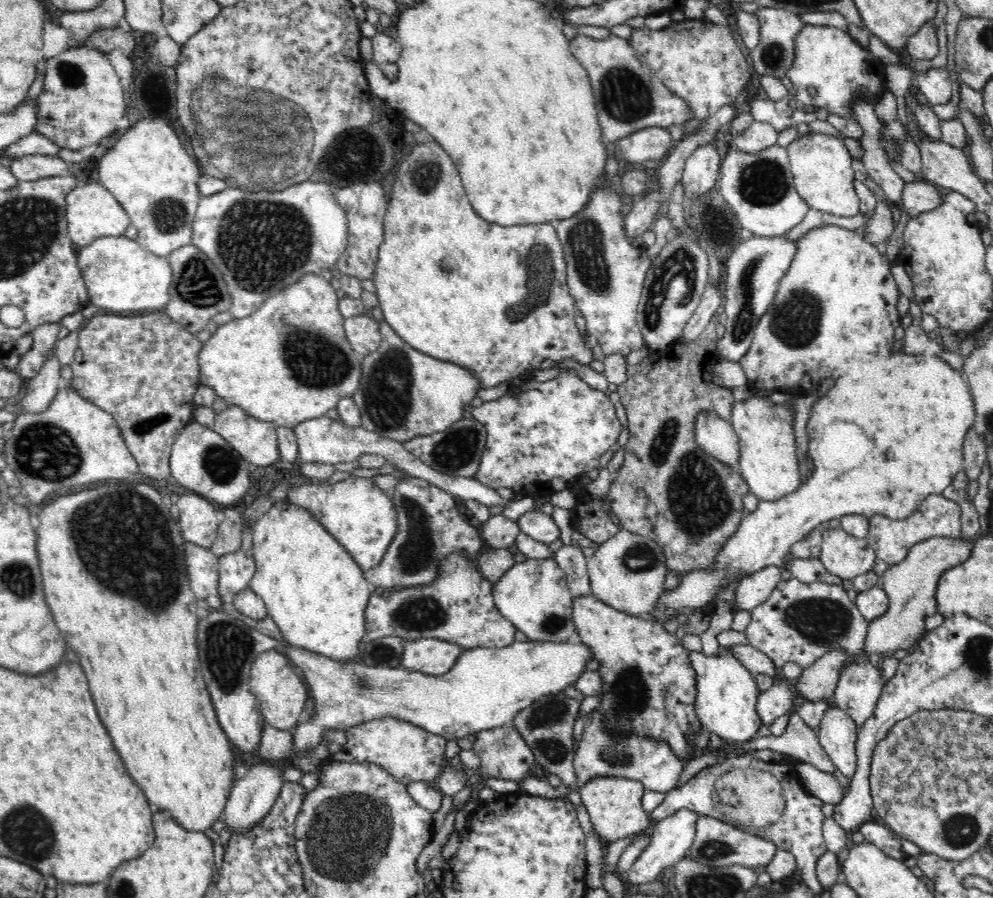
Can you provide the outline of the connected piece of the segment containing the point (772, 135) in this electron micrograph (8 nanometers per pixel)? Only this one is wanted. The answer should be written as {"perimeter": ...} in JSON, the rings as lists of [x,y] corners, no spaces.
{"perimeter":[[[754,120],[748,130],[734,133],[732,146],[748,155],[749,159],[755,157],[760,150],[766,150],[778,142],[778,131],[766,122]]]}

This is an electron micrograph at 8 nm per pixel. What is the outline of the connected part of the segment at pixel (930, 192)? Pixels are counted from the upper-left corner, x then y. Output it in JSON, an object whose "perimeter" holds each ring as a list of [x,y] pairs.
{"perimeter":[[[922,177],[922,180],[904,186],[901,201],[910,218],[916,218],[922,212],[930,212],[930,210],[934,210],[934,208],[938,208],[941,205],[943,198],[936,188],[926,181]]]}

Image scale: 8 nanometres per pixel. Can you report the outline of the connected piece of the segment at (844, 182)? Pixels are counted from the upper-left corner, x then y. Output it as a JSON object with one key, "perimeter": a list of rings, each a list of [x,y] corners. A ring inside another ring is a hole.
{"perimeter":[[[812,131],[809,135],[797,137],[787,146],[786,152],[795,190],[808,203],[809,208],[815,208],[826,214],[834,214],[834,216],[844,216],[844,218],[860,214],[860,199],[854,187],[853,158],[848,153],[843,139]]]}

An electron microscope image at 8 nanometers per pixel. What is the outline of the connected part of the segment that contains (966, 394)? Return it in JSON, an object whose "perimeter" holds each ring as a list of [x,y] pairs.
{"perimeter":[[[904,352],[896,353],[896,356],[890,356],[878,364],[866,365],[866,372],[858,372],[856,378],[850,378],[850,376],[842,376],[842,378],[836,378],[836,386],[832,387],[832,390],[824,396],[819,398],[818,403],[813,406],[813,410],[810,414],[810,419],[807,425],[808,430],[808,442],[809,450],[808,453],[812,457],[814,463],[814,470],[809,472],[808,479],[804,484],[801,484],[794,493],[786,494],[784,498],[780,500],[759,500],[757,509],[749,514],[746,514],[737,529],[737,532],[730,536],[724,546],[720,548],[720,552],[716,554],[716,560],[710,568],[704,568],[704,570],[690,570],[688,574],[682,574],[680,576],[679,585],[673,591],[664,591],[660,594],[660,600],[656,604],[656,608],[652,612],[646,612],[641,615],[644,619],[654,619],[654,621],[660,621],[668,617],[676,617],[678,610],[683,612],[691,612],[692,609],[702,608],[708,606],[711,600],[715,597],[715,594],[720,590],[724,589],[725,586],[738,577],[744,578],[748,574],[752,574],[761,568],[766,566],[779,566],[781,567],[784,563],[784,557],[789,553],[790,546],[796,544],[798,540],[802,540],[804,536],[812,533],[812,530],[824,522],[830,522],[834,519],[842,519],[847,515],[862,515],[870,519],[875,515],[882,515],[882,517],[888,517],[892,520],[902,521],[909,518],[916,510],[918,506],[922,504],[924,498],[930,496],[930,494],[943,494],[944,490],[952,484],[954,476],[958,472],[964,470],[962,464],[962,446],[964,446],[964,438],[968,434],[968,430],[971,430],[975,426],[976,421],[976,410],[973,395],[971,394],[968,381],[965,374],[962,371],[954,369],[950,363],[944,361],[944,359],[938,357],[938,355],[930,355],[928,353],[922,353],[919,355],[906,354]]]}

